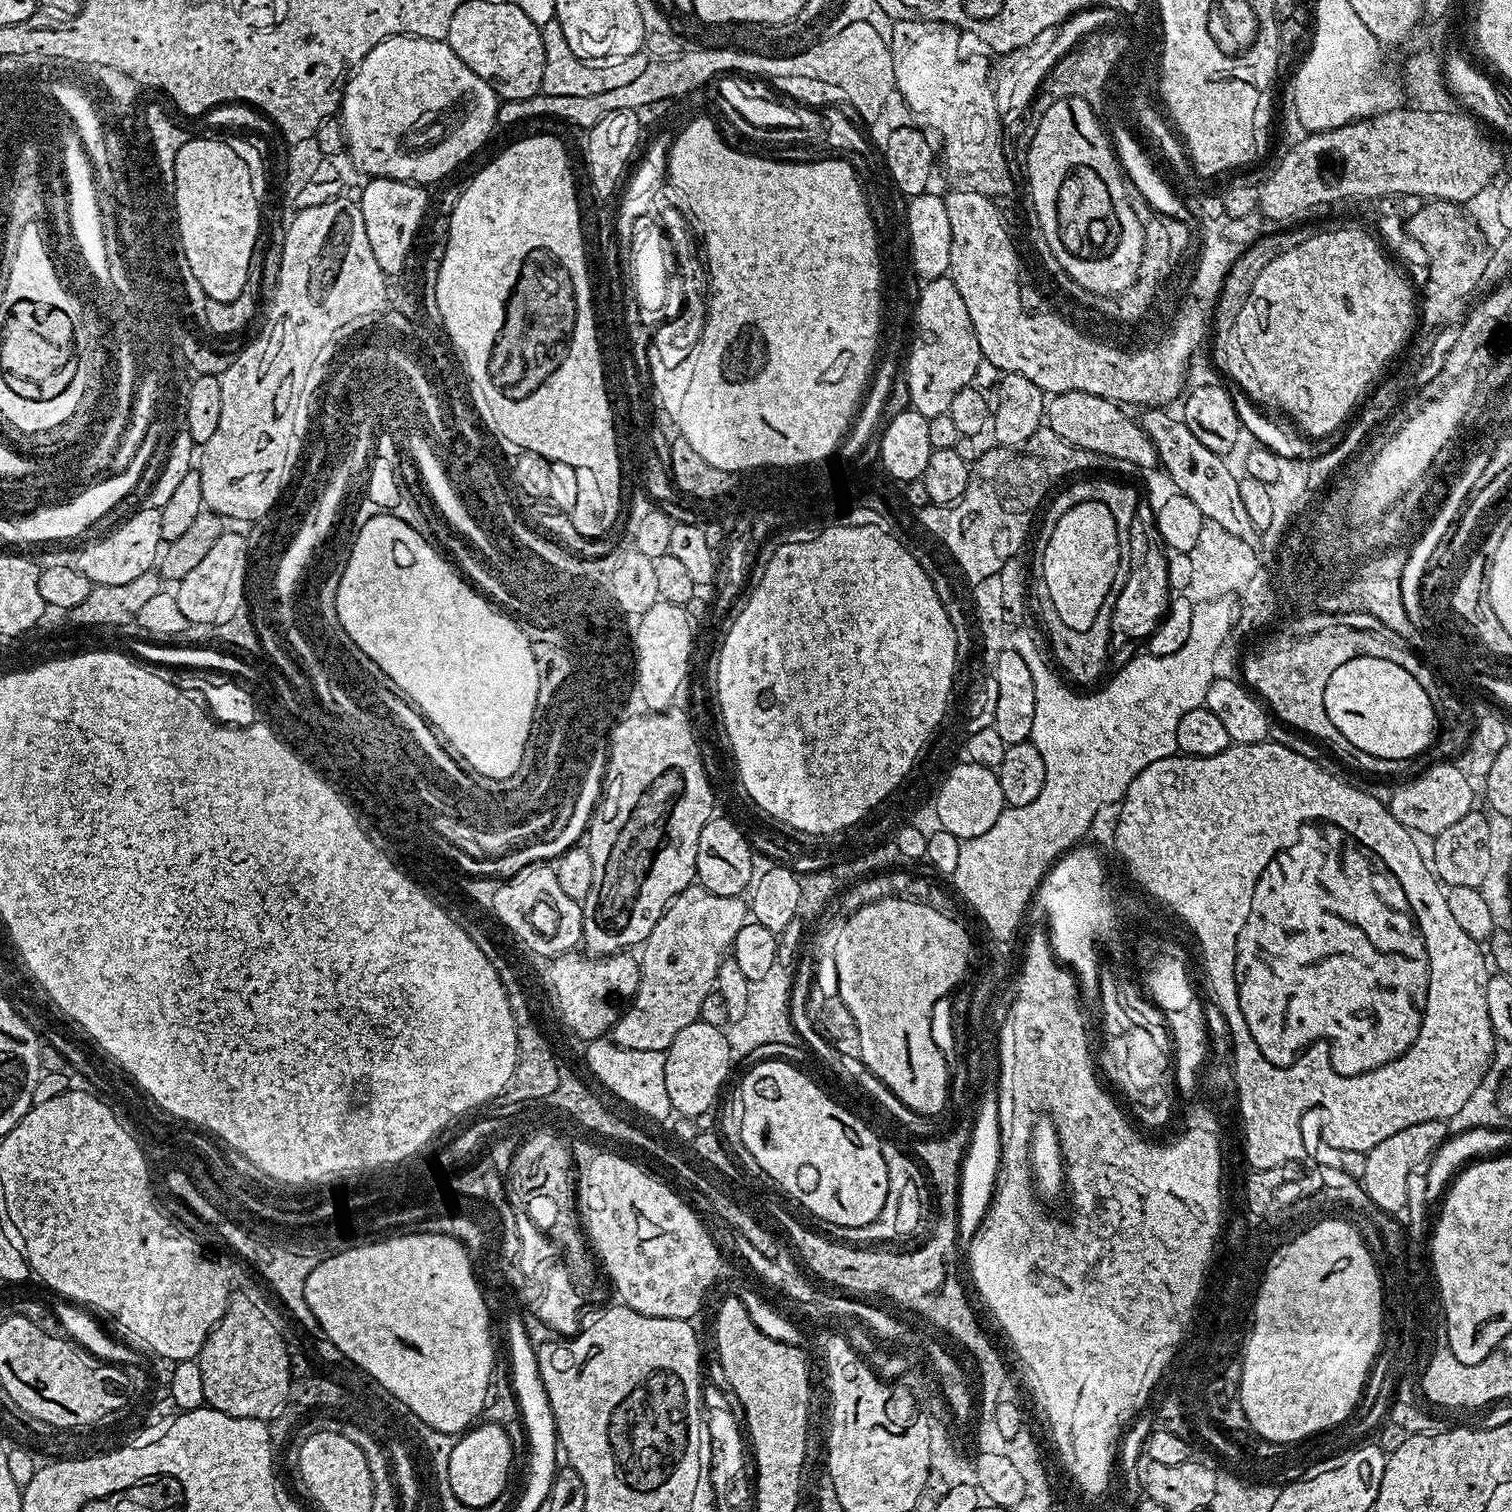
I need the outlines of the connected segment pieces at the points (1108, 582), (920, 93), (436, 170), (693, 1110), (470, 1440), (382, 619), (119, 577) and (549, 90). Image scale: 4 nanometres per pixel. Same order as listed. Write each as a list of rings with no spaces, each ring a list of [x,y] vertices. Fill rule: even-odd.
[[[1082,502],[1062,515],[1045,544],[1048,545],[1044,548],[1042,579],[1046,582],[1046,590],[1050,590],[1050,602],[1054,602],[1060,623],[1087,632],[1095,625],[1116,583],[1120,547],[1114,518],[1105,505]]]
[[[936,26],[933,32],[924,32],[904,53],[899,53],[896,60],[896,91],[902,94],[902,98],[908,103],[908,108],[912,111],[913,117],[925,120],[934,131],[940,135],[940,140],[944,143],[944,164],[948,167],[948,176],[953,180],[953,185],[965,186],[970,179],[978,178],[984,173],[996,172],[997,174],[1009,173],[1010,166],[1008,160],[1004,157],[1004,136],[1000,133],[1000,121],[1002,116],[996,111],[995,94],[993,92],[993,85],[988,82],[988,64],[982,57],[976,56],[973,60],[964,60],[964,56],[960,53],[960,36],[961,33],[953,27]]]
[[[388,36],[382,42],[378,42],[378,46],[374,46],[374,50],[370,50],[370,54],[366,54],[364,60],[357,64],[354,71],[349,75],[344,86],[344,97],[340,100],[338,119],[344,128],[347,155],[350,154],[354,159],[360,160],[360,168],[365,172],[365,177],[385,176],[391,180],[401,180],[407,184],[429,186],[428,184],[434,183],[435,180],[450,175],[463,160],[470,159],[487,142],[492,128],[497,127],[497,107],[496,92],[489,84],[482,82],[482,78],[478,78],[478,74],[474,74],[474,70],[470,70],[470,66],[466,66],[466,62],[462,62],[462,58],[458,58],[458,54],[454,54],[454,50],[445,41],[429,40],[427,36]]]
[[[695,1020],[686,1026],[686,1030],[681,1030],[674,1042],[670,1042],[664,1057],[666,1094],[670,1094],[673,1113],[695,1117],[702,1111],[713,1110],[714,1102],[720,1096],[720,1087],[727,1082],[728,1071],[734,1064],[725,1029]]]
[[[482,1422],[463,1433],[453,1446],[448,1462],[449,1484],[454,1496],[477,1510],[494,1503],[508,1482],[512,1451],[512,1439],[498,1424]]]
[[[391,514],[372,516],[355,535],[352,549],[346,552],[336,602],[346,634],[415,705],[428,724],[442,730],[465,763],[486,778],[509,778],[509,772],[517,769],[522,760],[535,699],[539,697],[540,661],[533,642],[507,611],[481,595],[428,545],[425,533],[412,529],[406,521]]]
[[[145,506],[129,520],[122,521],[109,536],[86,545],[81,550],[80,557],[74,560],[74,567],[82,574],[86,574],[86,578],[90,578],[93,585],[118,586],[118,582],[130,582],[138,578],[138,574],[149,571],[157,563],[161,548],[160,510]]]
[[[552,19],[541,27],[542,46],[546,50],[546,66],[542,70],[542,86],[540,92],[545,96],[558,98],[590,98],[590,94],[602,94],[605,90],[617,89],[618,86],[629,85],[634,78],[642,75],[646,70],[649,57],[643,51],[629,56],[622,56],[611,61],[612,72],[600,62],[585,62],[577,58],[574,50],[566,46],[566,38],[562,34],[560,24]]]

